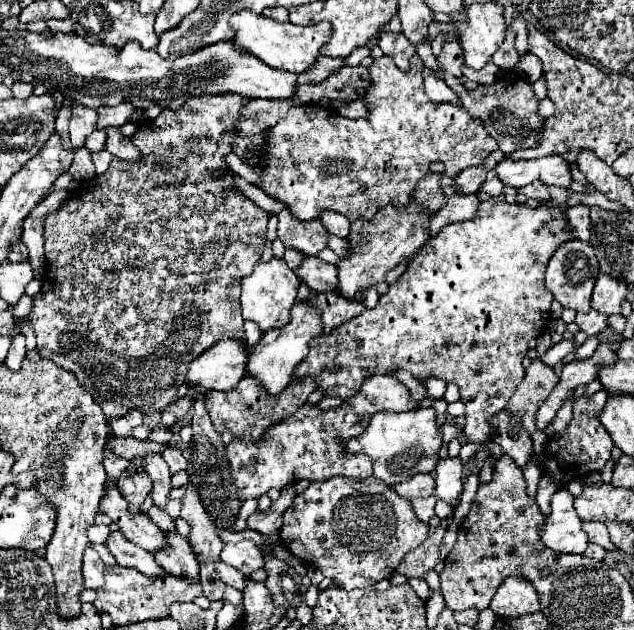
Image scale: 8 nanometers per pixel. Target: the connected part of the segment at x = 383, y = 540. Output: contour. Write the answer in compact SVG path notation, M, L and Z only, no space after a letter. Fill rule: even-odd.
M336 476L322 482L312 482L308 490L296 496L292 506L284 512L284 524L278 536L280 544L296 558L318 568L326 578L332 578L336 586L344 590L354 590L354 588L370 588L380 580L388 580L394 574L400 560L410 550L418 548L424 542L428 530L430 526L414 516L412 504L402 496L398 496L386 484L380 484L380 480L376 480L374 476L366 480Z

